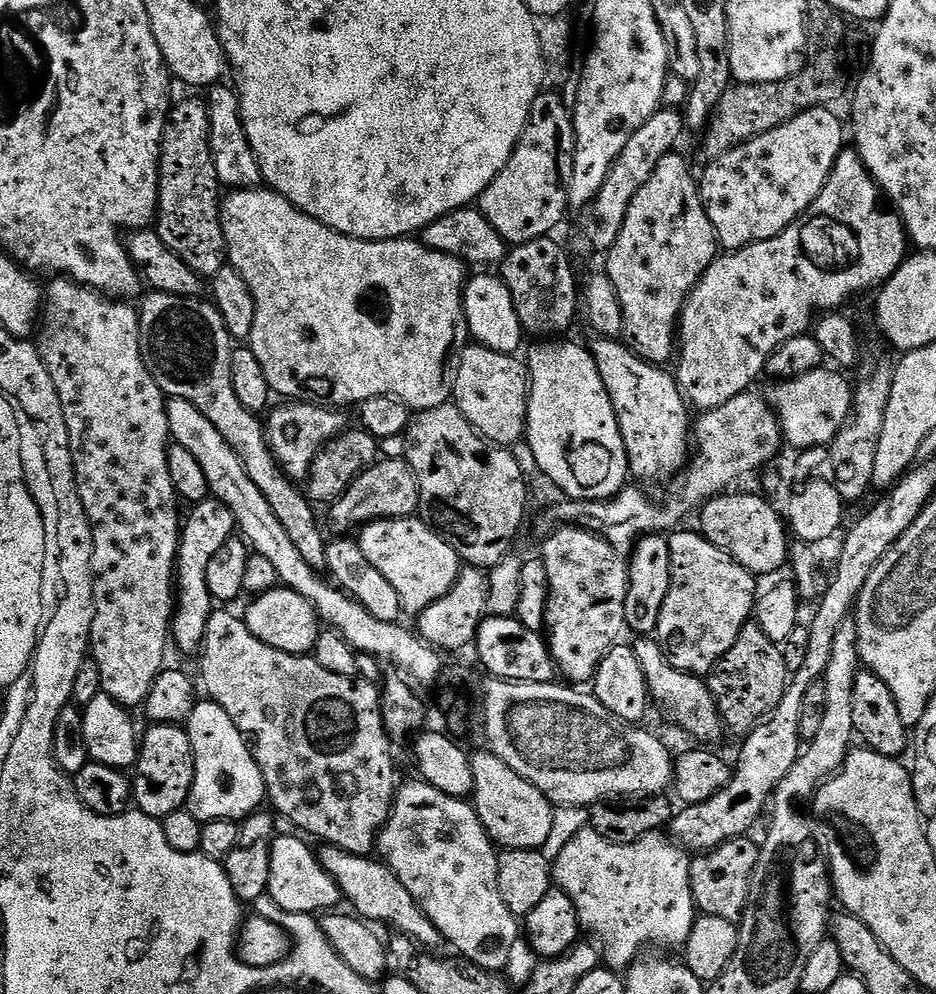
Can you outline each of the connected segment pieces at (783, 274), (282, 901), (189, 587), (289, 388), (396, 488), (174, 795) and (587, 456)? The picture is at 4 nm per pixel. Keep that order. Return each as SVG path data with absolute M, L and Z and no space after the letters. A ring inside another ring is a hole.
M845 150L836 159L836 165L832 167L832 173L822 190L822 194L808 208L806 218L797 220L785 232L778 234L774 238L763 240L757 244L749 244L746 248L729 251L727 254L721 255L712 261L712 265L704 271L695 288L688 293L688 299L684 301L682 317L678 322L678 360L680 356L680 369L675 369L674 375L685 397L695 407L697 404L700 410L717 408L726 402L730 402L730 398L749 391L753 387L752 383L760 375L762 377L765 375L768 360L771 356L790 338L805 335L811 329L808 327L812 324L812 315L815 312L824 312L827 308L840 308L851 296L856 296L859 292L866 291L867 288L879 289L881 285L887 282L901 268L910 252L910 237L906 231L904 221L900 218L900 213L895 210L887 212L884 209L884 204L886 205L886 200L881 193L880 186L869 175L869 171L865 168L864 161L861 160L859 152L856 150ZM820 248L829 248L832 252L844 252L849 248L850 251L857 252L860 256L820 256Z
M299 835L276 836L271 841L272 857L270 858L270 882L268 895L283 912L306 912L309 914L324 914L336 903L341 903L340 887L334 878L320 865L320 857L307 844L307 839Z
M208 498L203 503L197 503L192 513L187 513L182 524L180 551L178 553L178 575L174 580L174 588L178 595L174 600L174 615L172 617L171 639L184 652L199 653L204 646L204 635L207 630L207 620L214 611L214 599L207 586L207 567L218 554L219 548L228 540L233 539L234 528L231 523L220 524L216 532L212 527L216 524L215 499Z
M264 186L229 191L222 200L220 225L224 231L227 259L236 268L237 274L245 280L253 294L256 313L254 324L250 327L250 334L252 334L250 347L254 356L261 362L262 371L276 396L307 398L312 402L327 402L332 406L344 406L340 404L358 406L366 398L397 396L412 410L437 408L449 403L450 388L447 383L444 385L444 363L447 362L448 351L456 340L456 327L461 327L462 324L464 310L462 289L466 283L466 275L464 276L466 264L459 256L452 256L448 252L435 252L433 248L427 248L416 238L359 240L347 236L310 218L302 210L295 208L287 198L279 196L277 192Z
M407 459L384 460L360 473L352 485L341 494L339 500L331 505L332 524L337 533L348 534L351 528L371 524L374 520L389 518L408 518L420 507L420 487L416 481L414 470Z
M152 724L149 729L139 741L134 763L134 804L147 816L165 818L187 805L196 763L192 757L190 738L183 727L175 724Z
M546 340L528 354L529 395L525 441L532 448L538 470L545 474L571 500L613 500L620 496L620 476L629 469L629 454L625 450L617 412L610 402L602 376L591 351L576 342Z

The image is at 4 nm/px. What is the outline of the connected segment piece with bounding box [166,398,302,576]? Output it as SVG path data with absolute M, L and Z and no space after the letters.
M173 398L166 406L168 414L168 431L173 443L183 447L197 458L206 474L209 493L232 514L233 523L240 530L243 539L254 554L267 558L271 568L278 576L296 574L302 569L300 553L295 548L289 534L283 529L282 522L278 522L274 510L266 501L258 486L251 481L248 472L241 464L241 460L233 452L222 434L215 429L214 424L190 401Z

